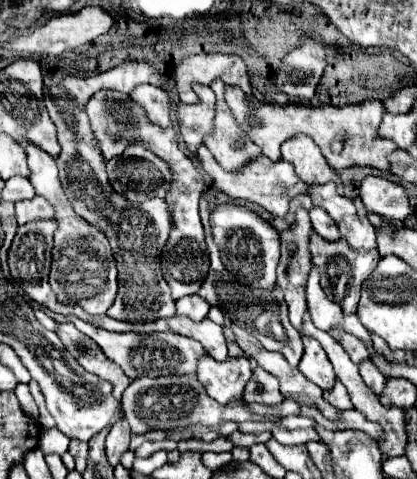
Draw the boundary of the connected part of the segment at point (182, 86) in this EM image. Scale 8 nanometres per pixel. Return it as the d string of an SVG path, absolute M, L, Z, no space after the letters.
M197 53L185 57L173 69L173 81L183 103L193 103L195 93L191 83L209 85L213 79L221 79L225 85L239 85L243 91L251 93L249 75L245 63L237 55L223 55L223 53Z

